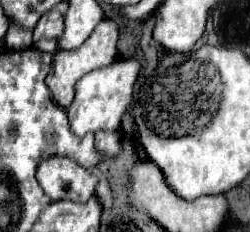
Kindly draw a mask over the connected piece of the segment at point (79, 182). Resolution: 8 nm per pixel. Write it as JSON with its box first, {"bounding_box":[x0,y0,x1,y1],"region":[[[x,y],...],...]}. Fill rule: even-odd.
{"bounding_box":[37,156,99,204],"region":[[[61,156],[43,160],[37,168],[37,180],[51,200],[71,200],[83,204],[95,196],[99,182],[97,176],[81,168],[75,160]]]}

